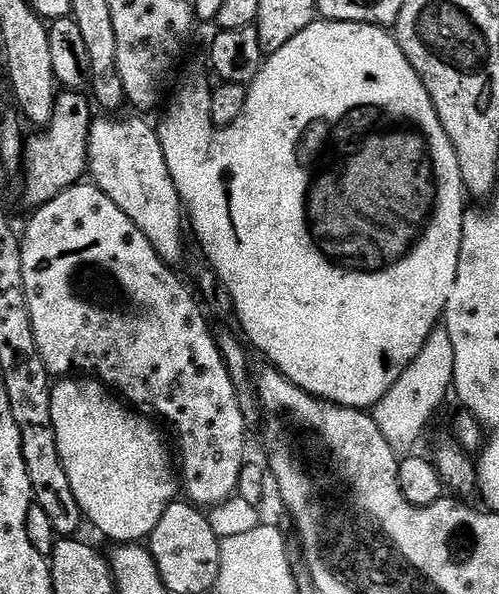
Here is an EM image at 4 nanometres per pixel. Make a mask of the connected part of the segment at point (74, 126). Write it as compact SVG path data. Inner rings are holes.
M62 92L54 103L53 118L46 125L39 137L31 136L24 142L23 174L25 173L25 201L32 207L40 207L51 203L61 193L68 192L78 184L88 170L88 139L91 124L89 117L90 102L83 99L78 92Z

